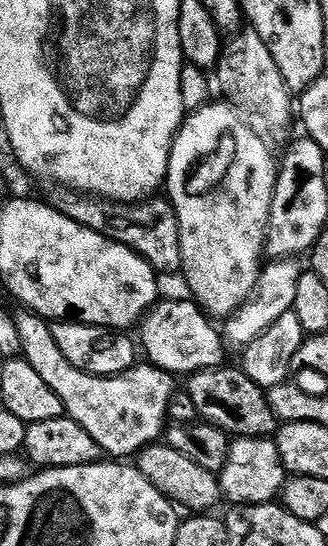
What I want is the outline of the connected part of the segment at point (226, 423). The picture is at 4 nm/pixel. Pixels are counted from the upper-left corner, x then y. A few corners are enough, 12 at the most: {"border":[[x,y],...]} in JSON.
{"border":[[241,367],[189,377],[205,419],[237,437],[273,437],[280,421]]}

